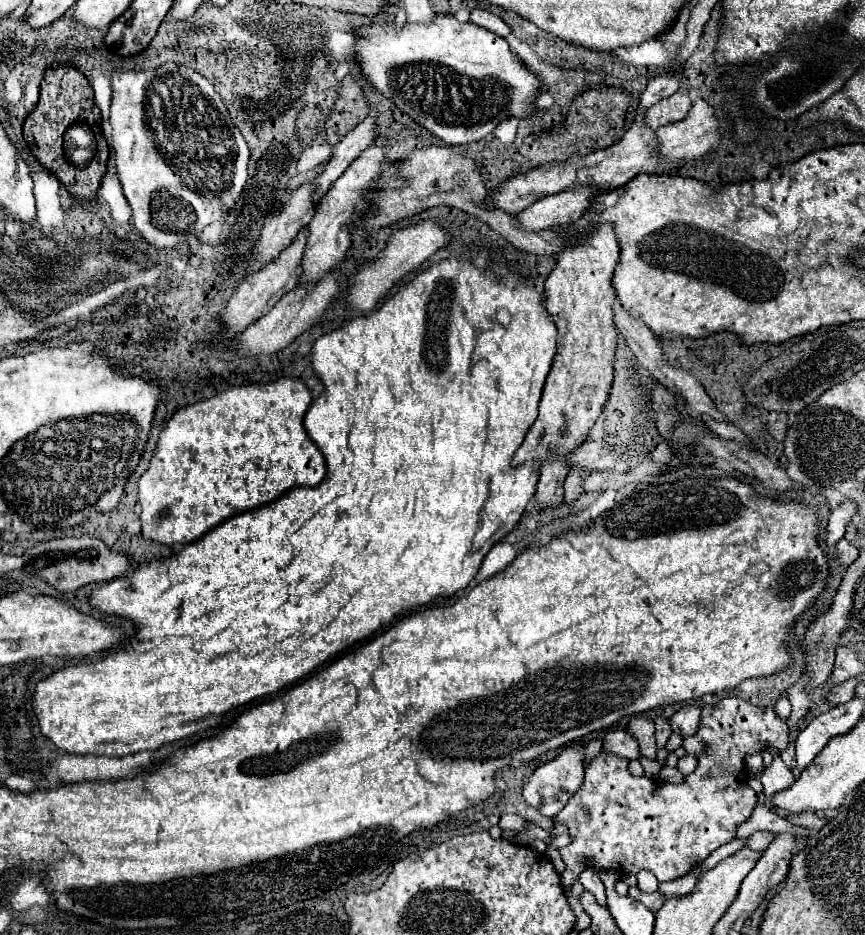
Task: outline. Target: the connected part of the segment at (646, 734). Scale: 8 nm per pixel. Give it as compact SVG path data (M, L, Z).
M635 716L629 724L627 724L627 732L639 742L639 754L655 760L655 724L653 720L645 718L645 716Z

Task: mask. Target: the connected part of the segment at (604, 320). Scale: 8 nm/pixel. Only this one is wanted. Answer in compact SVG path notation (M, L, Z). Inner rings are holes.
M601 224L581 242L567 244L557 266L545 280L545 308L557 326L557 354L539 402L539 416L513 456L513 468L533 460L543 466L547 458L563 458L579 448L599 418L613 382L615 290L611 278L619 262L619 246L611 224Z

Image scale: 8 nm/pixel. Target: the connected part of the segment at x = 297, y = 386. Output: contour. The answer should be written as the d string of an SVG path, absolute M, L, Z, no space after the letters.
M297 378L229 388L209 400L185 406L173 414L157 440L149 470L139 480L143 536L165 546L191 544L223 520L265 506L297 486L317 486L325 478L325 460L303 428L311 390Z

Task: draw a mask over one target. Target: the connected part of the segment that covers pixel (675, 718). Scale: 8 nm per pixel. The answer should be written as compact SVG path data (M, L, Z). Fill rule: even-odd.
M683 706L679 712L671 716L671 732L681 734L683 738L693 736L701 722L701 708L699 706Z

